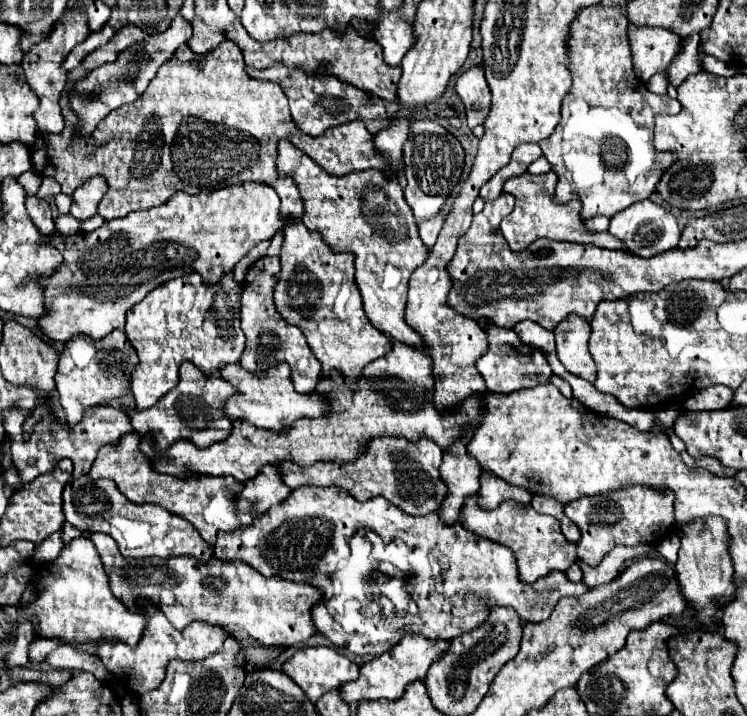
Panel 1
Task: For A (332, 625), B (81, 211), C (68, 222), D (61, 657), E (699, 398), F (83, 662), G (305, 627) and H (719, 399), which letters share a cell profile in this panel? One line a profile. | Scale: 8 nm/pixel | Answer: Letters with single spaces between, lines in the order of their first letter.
A
B
C
D F
E H
G

